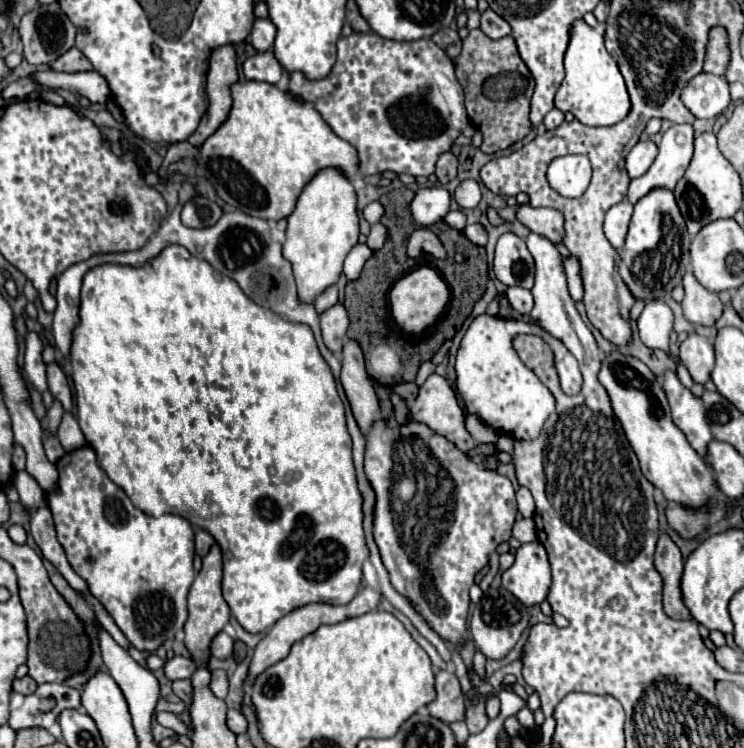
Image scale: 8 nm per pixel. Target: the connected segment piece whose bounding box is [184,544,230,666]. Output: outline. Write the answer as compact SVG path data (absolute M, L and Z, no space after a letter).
M214 544L210 548L210 552L202 558L202 570L198 572L190 594L188 594L188 620L184 624L184 642L188 646L188 650L192 652L192 658L196 662L200 662L202 666L206 664L208 652L210 652L210 640L224 628L224 624L230 618L230 608L222 598L220 592L220 582L222 582L222 550L218 544Z

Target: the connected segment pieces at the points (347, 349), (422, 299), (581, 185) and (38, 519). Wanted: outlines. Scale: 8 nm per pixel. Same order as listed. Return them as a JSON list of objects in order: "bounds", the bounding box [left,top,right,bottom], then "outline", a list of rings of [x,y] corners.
[{"bounds":[340,340,380,436],"outline":[[[346,340],[346,344],[344,344],[340,382],[342,382],[342,388],[350,402],[356,424],[358,424],[360,432],[366,436],[370,426],[374,424],[374,418],[376,418],[380,406],[378,406],[378,398],[372,388],[372,380],[366,374],[364,354],[354,340]]]},{"bounds":[390,266,450,332],"outline":[[[422,266],[410,274],[406,274],[402,280],[398,280],[390,292],[390,304],[392,304],[392,316],[398,320],[400,328],[406,328],[406,332],[424,332],[428,326],[436,322],[436,318],[442,314],[444,306],[448,304],[450,292],[446,282],[440,278],[440,274],[432,266]]]},{"bounds":[546,154,590,196],"outline":[[[582,154],[554,158],[546,170],[546,178],[552,188],[572,188],[574,196],[582,196],[586,192],[590,176],[590,160]]]},{"bounds":[30,508,88,592],"outline":[[[38,508],[32,514],[30,520],[30,534],[36,542],[36,546],[40,548],[42,556],[54,564],[54,568],[68,580],[68,584],[78,592],[78,588],[82,588],[82,592],[88,592],[86,582],[70,568],[66,554],[62,552],[62,546],[58,544],[56,532],[54,532],[54,520],[50,520],[50,510],[48,508]]]}]

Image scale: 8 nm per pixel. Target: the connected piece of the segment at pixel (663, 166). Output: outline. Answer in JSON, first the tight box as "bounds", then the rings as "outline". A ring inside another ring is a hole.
{"bounds":[628,124,694,204],"outline":[[[672,124],[672,128],[664,132],[658,150],[660,152],[650,170],[644,176],[634,178],[630,182],[628,188],[630,204],[636,204],[642,196],[646,196],[646,192],[658,186],[674,190],[676,182],[684,176],[686,168],[690,166],[694,154],[692,124]]]}

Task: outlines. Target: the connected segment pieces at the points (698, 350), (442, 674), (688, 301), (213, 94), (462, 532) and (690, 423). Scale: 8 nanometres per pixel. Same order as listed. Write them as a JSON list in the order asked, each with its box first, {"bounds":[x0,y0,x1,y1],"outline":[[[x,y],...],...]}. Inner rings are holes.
[{"bounds":[680,332,714,382],"outline":[[[696,332],[688,334],[688,338],[680,344],[680,358],[684,366],[690,370],[694,382],[706,382],[714,368],[714,346],[706,336]]]},{"bounds":[426,670,464,724],"outline":[[[438,670],[434,678],[436,698],[430,704],[426,704],[428,712],[446,724],[464,720],[464,694],[460,692],[456,674],[450,670]]]},{"bounds":[682,272,722,326],"outline":[[[686,272],[684,280],[684,300],[682,300],[682,310],[684,316],[692,324],[702,324],[702,326],[714,326],[714,322],[722,316],[722,302],[716,292],[706,290],[692,272]]]},{"bounds":[188,46,238,148],"outline":[[[220,46],[214,48],[210,54],[210,72],[208,72],[208,112],[200,120],[198,130],[188,138],[194,148],[200,148],[208,136],[212,136],[222,122],[228,118],[232,108],[232,94],[230,86],[238,82],[236,72],[236,48],[234,46]]]},{"bounds":[364,420,516,646],"outline":[[[378,420],[366,436],[366,460],[364,472],[374,488],[374,540],[380,550],[380,558],[390,574],[392,586],[406,596],[412,606],[426,618],[426,622],[438,632],[440,638],[458,646],[466,642],[466,618],[468,618],[468,590],[474,584],[474,576],[488,564],[490,554],[500,542],[510,540],[510,530],[516,520],[516,494],[512,482],[494,472],[476,466],[466,454],[458,452],[444,436],[430,432],[424,424],[408,422],[404,426],[390,426]],[[384,468],[406,468],[406,478],[390,478],[384,482]],[[400,480],[412,482],[412,494],[402,494]]]},{"bounds":[664,370,712,456],"outline":[[[672,370],[664,374],[664,392],[672,408],[674,424],[684,432],[690,446],[702,456],[702,452],[706,452],[706,444],[712,440],[702,400],[694,396]]]}]

